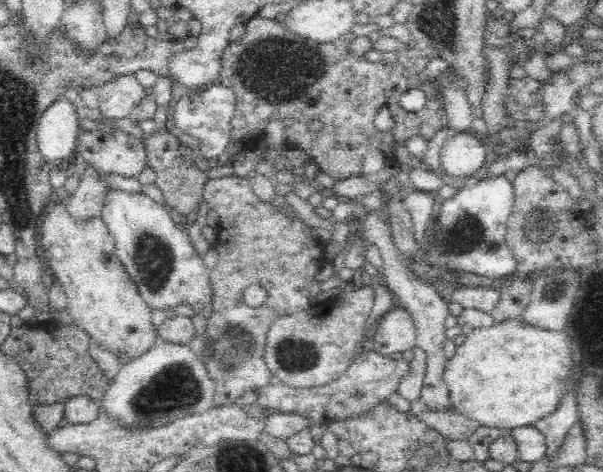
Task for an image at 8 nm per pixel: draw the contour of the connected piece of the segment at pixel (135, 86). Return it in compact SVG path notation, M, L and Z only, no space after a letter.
M132 73L102 82L97 89L99 110L107 118L128 117L145 95L145 88Z

